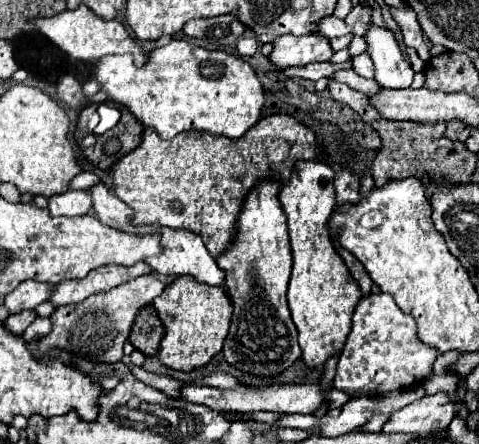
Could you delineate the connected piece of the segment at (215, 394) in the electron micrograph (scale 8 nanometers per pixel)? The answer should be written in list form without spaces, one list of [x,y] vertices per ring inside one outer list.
[[[184,385],[180,387],[180,399],[190,401],[190,403],[202,403],[208,405],[214,411],[242,411],[242,413],[252,413],[252,411],[278,411],[278,413],[314,413],[324,399],[328,399],[330,409],[342,407],[350,397],[344,391],[330,389],[324,391],[320,385],[270,385],[262,389],[242,389],[242,391],[220,391],[220,389],[210,389],[206,385]]]

